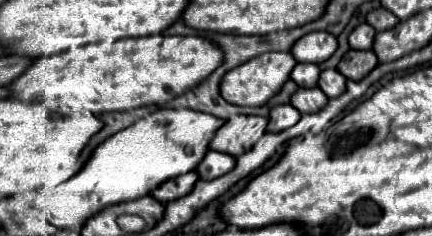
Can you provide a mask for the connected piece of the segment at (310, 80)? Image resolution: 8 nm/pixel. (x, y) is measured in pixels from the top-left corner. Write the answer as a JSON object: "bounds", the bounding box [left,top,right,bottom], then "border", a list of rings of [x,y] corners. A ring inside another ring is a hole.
{"bounds":[291,63,321,87],"border":[[[297,63],[295,69],[291,71],[291,79],[299,87],[315,87],[317,81],[319,81],[319,75],[321,75],[319,65],[303,65],[303,63]]]}

